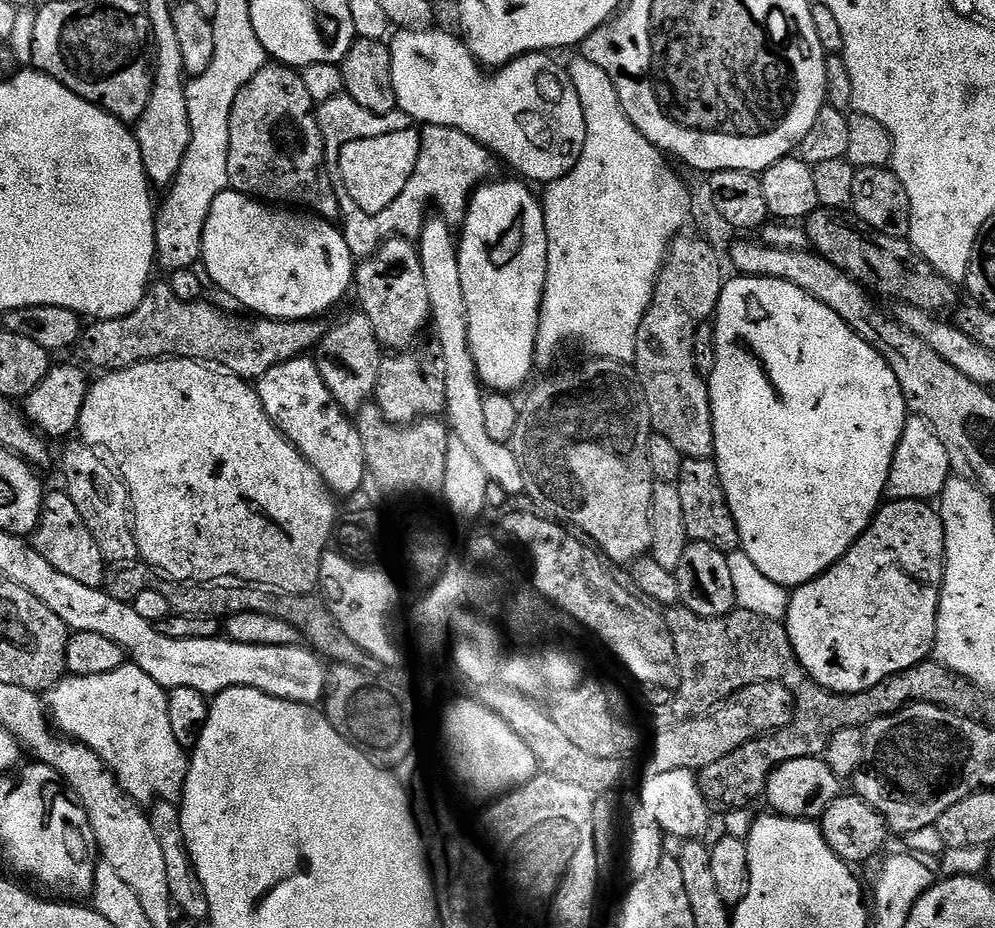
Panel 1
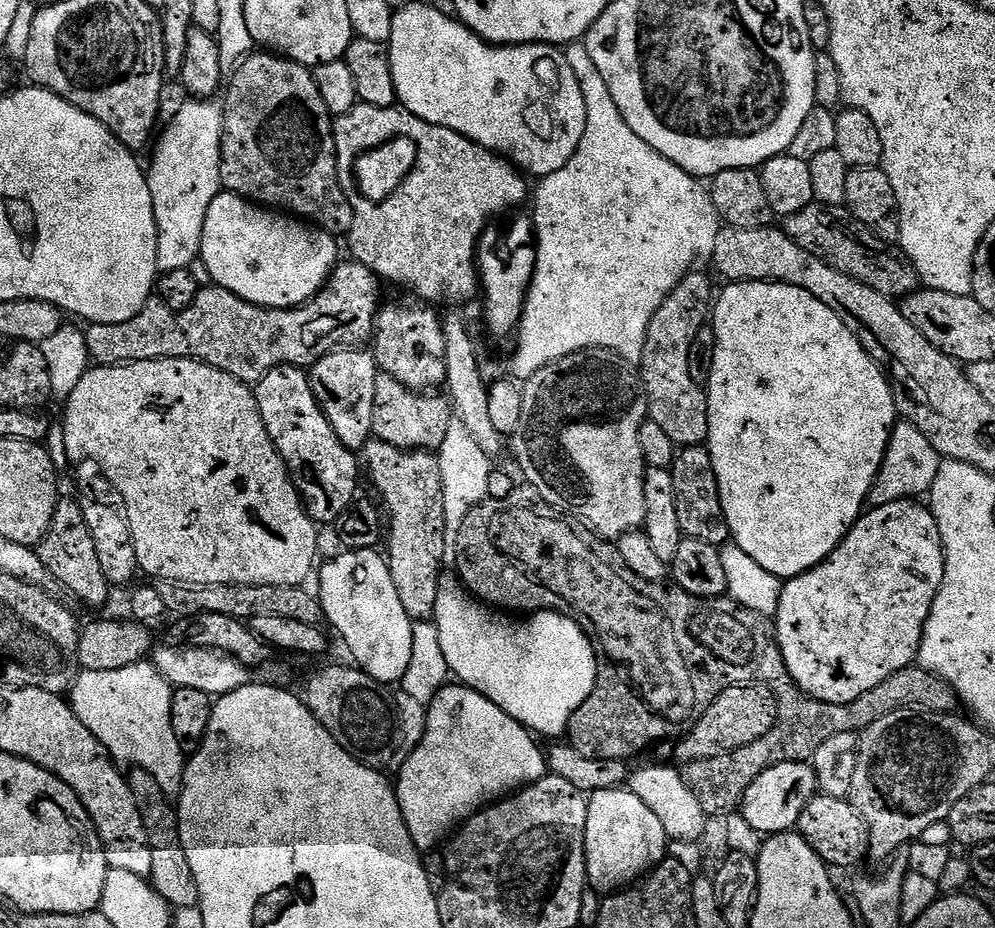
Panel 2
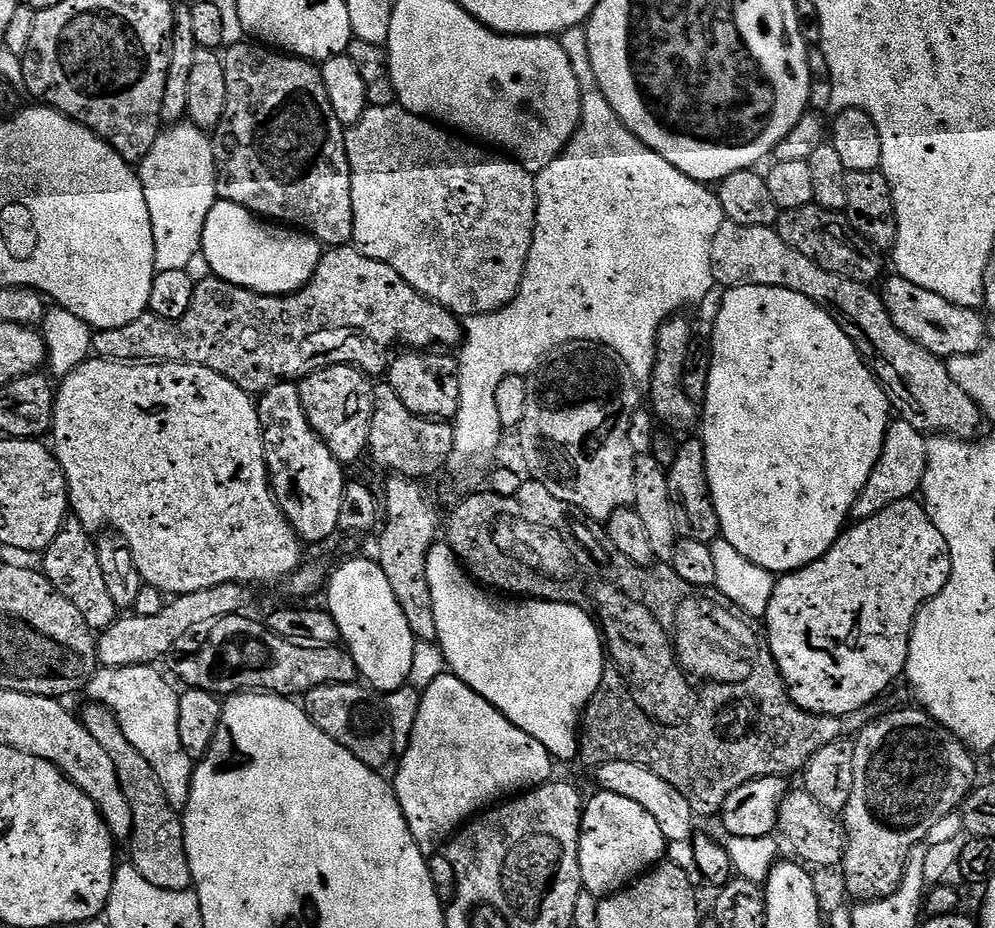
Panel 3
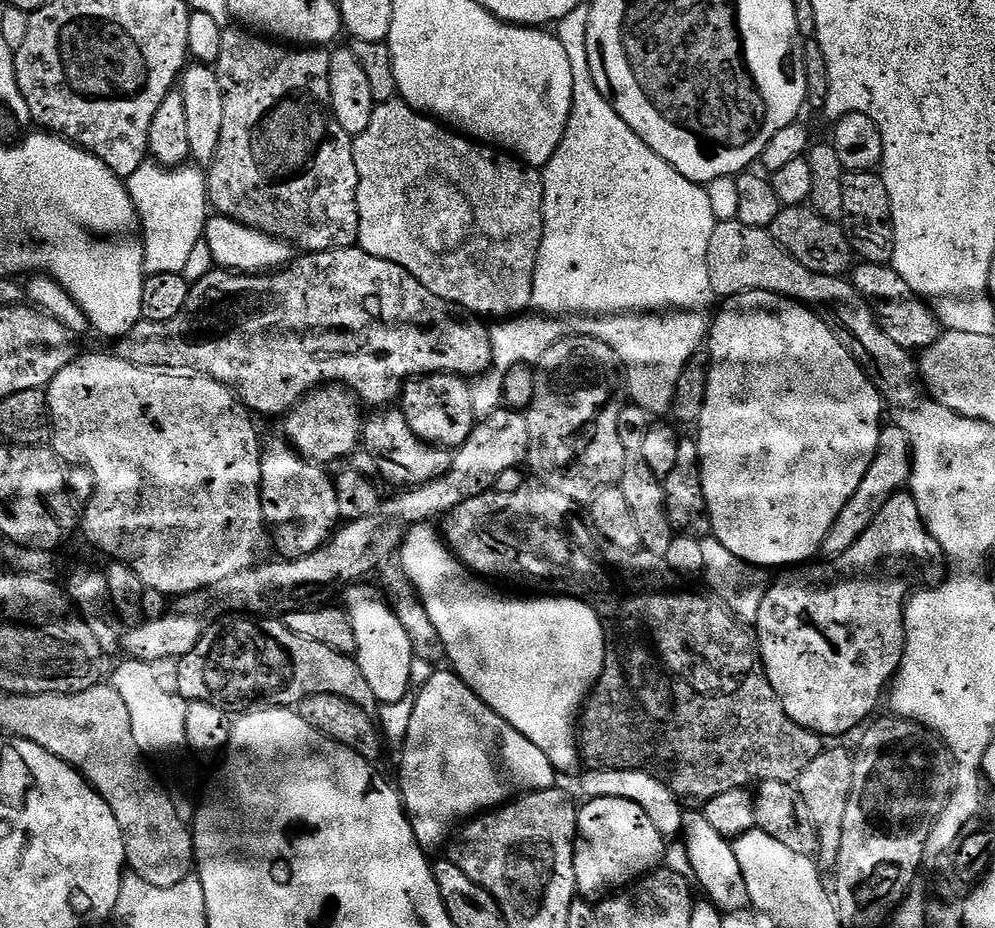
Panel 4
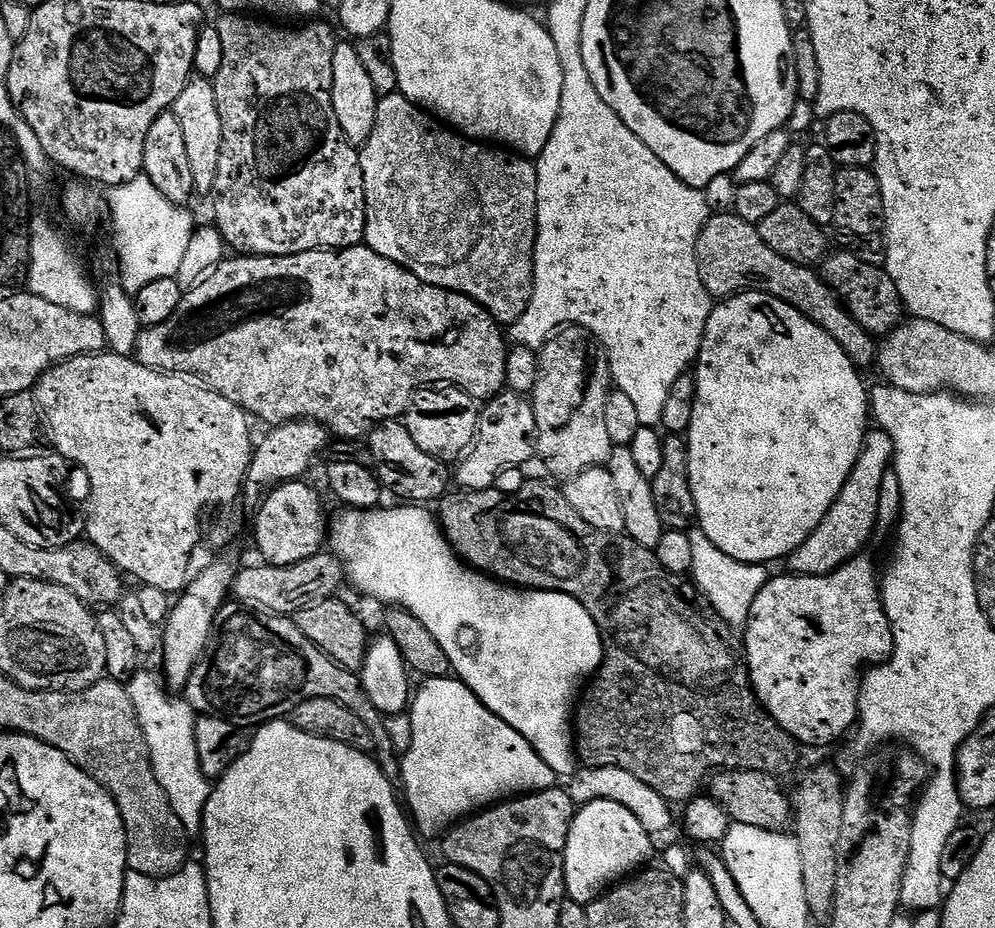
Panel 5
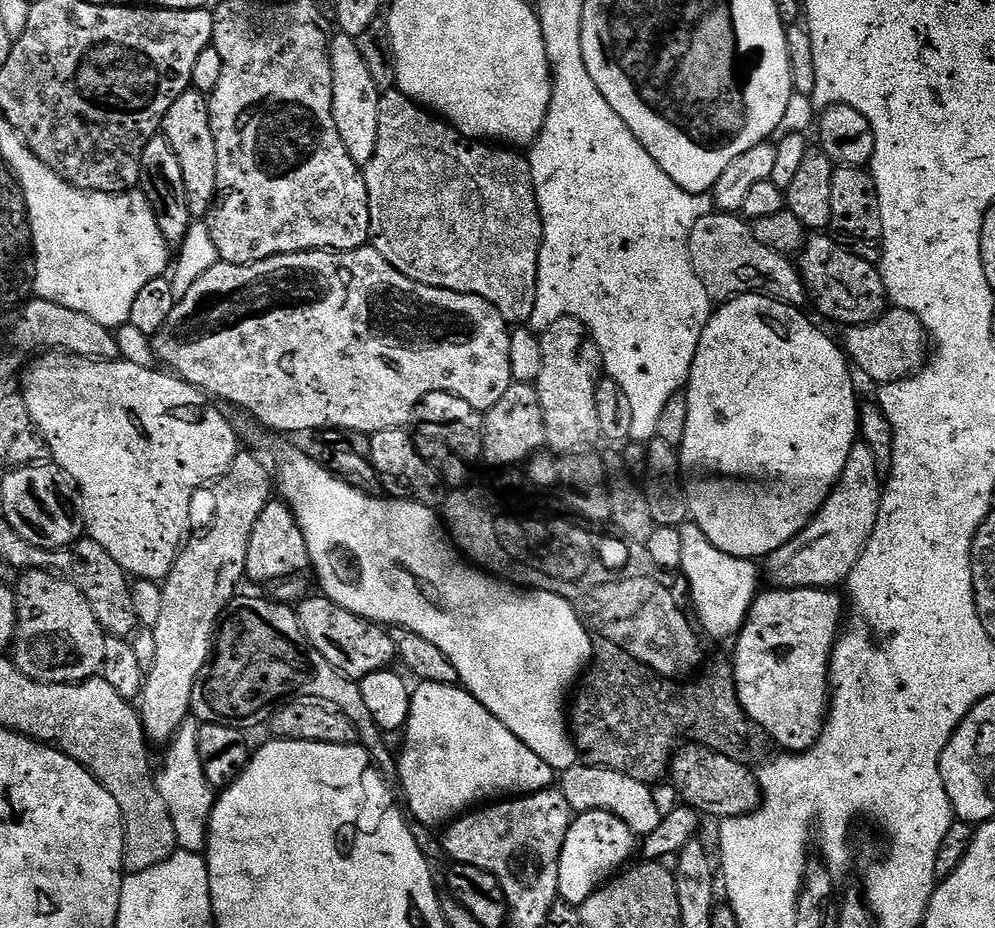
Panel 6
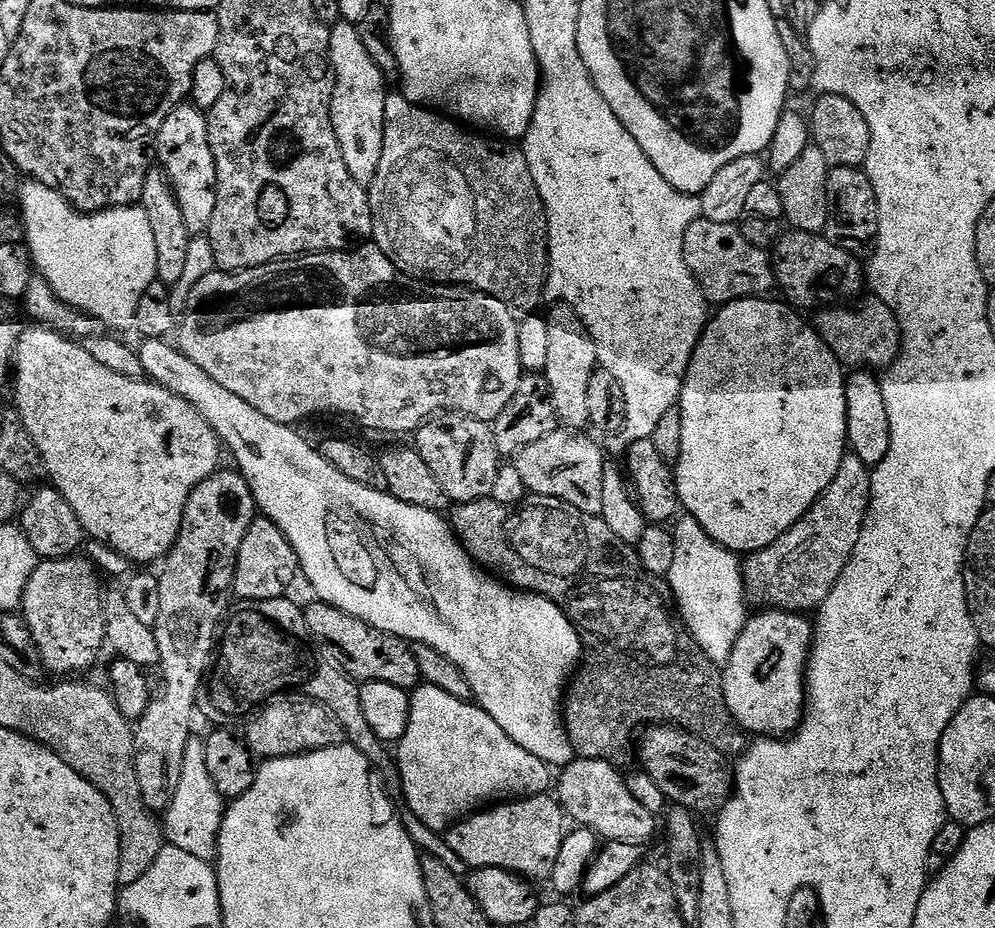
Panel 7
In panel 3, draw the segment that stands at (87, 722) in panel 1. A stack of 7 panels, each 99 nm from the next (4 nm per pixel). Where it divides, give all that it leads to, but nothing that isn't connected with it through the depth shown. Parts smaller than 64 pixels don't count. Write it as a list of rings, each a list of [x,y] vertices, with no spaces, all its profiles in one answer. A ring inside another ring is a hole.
[[[139,664],[133,668],[100,668],[92,675],[92,681],[88,683],[87,695],[92,695],[91,699],[97,704],[104,704],[118,718],[130,746],[150,762],[154,774],[158,774],[158,782],[162,782],[162,790],[170,802],[170,806],[177,810],[182,810],[188,805],[190,798],[190,786],[192,785],[192,769],[194,761],[187,756],[183,749],[182,740],[179,737],[178,716],[179,700],[177,690],[171,688],[164,681],[164,676],[159,672],[159,667]]]

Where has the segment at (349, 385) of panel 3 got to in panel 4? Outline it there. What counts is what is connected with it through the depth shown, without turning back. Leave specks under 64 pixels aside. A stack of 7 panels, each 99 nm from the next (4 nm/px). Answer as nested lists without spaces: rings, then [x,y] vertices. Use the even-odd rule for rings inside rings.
[[[339,384],[312,389],[300,397],[295,406],[283,417],[283,435],[289,444],[306,460],[329,466],[335,460],[351,454],[362,440],[362,415],[352,405],[353,393]]]

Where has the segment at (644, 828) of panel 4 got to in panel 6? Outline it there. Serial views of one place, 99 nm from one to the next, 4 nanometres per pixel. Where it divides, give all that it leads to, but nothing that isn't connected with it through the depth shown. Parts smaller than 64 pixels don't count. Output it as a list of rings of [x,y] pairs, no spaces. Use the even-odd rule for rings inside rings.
[[[602,810],[579,813],[573,819],[570,830],[566,834],[566,842],[562,846],[562,858],[558,866],[559,899],[575,906],[584,904],[586,898],[593,896],[597,888],[613,879],[629,863],[627,860],[631,858],[632,851],[635,848],[637,851],[638,837],[635,832],[630,830],[630,826],[626,826],[626,822],[622,822],[622,818],[618,818],[614,814],[603,812]]]

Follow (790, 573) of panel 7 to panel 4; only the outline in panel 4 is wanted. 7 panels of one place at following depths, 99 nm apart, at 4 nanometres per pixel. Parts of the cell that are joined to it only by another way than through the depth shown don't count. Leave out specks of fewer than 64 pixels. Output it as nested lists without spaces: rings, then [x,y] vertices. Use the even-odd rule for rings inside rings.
[[[895,426],[881,427],[878,448],[870,462],[868,473],[858,482],[858,488],[854,490],[854,494],[838,514],[832,529],[826,534],[822,547],[823,555],[826,554],[829,556],[828,558],[835,558],[841,552],[845,552],[868,529],[870,522],[874,522],[878,510],[882,510],[882,506],[888,498],[896,495],[907,485],[911,474],[912,447],[908,442],[908,436],[903,430]]]

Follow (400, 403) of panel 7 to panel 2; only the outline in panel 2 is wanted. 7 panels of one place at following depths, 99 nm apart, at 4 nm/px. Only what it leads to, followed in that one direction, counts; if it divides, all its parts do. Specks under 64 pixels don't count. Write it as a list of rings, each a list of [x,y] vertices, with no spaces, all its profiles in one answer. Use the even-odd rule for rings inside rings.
[[[337,263],[317,296],[299,308],[263,308],[235,296],[230,290],[215,286],[201,287],[200,293],[186,310],[172,312],[166,302],[149,298],[144,308],[130,322],[117,324],[88,324],[83,329],[89,357],[97,365],[111,366],[134,360],[201,360],[226,374],[255,386],[271,368],[292,364],[295,368],[311,369],[323,356],[341,348],[364,346],[373,339],[376,314],[382,307],[380,300],[381,277],[364,264]]]

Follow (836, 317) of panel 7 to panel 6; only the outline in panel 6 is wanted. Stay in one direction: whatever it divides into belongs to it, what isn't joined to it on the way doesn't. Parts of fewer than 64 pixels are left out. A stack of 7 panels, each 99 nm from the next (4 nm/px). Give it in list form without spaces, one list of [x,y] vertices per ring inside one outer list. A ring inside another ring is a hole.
[[[892,306],[873,324],[854,324],[847,329],[842,347],[851,363],[861,368],[877,385],[905,380],[926,360],[924,323],[910,310]],[[925,344],[925,352],[924,352]],[[857,364],[857,365],[856,365]]]

